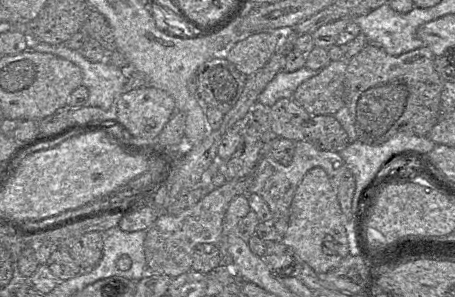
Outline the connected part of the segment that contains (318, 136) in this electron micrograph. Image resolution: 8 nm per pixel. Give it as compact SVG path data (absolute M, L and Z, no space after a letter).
M312 116L305 124L305 140L317 148L339 153L349 144L347 133L334 116Z

